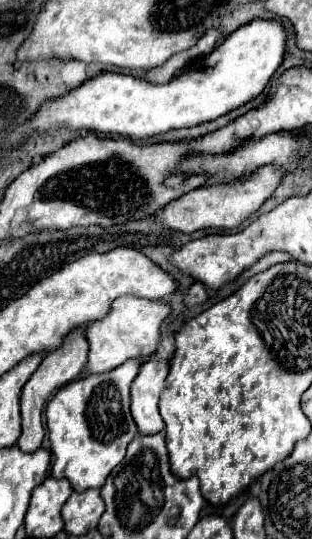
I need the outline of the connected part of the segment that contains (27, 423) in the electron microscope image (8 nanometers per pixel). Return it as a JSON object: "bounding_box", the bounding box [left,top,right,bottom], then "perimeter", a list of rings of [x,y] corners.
{"bounding_box":[17,327,89,451],"perimeter":[[[79,327],[63,339],[61,347],[47,353],[47,357],[43,359],[39,369],[33,373],[29,383],[23,387],[23,393],[21,393],[21,427],[23,427],[23,435],[17,441],[17,445],[23,451],[35,451],[35,449],[41,447],[41,441],[43,441],[43,435],[45,435],[43,421],[41,421],[41,411],[43,411],[47,399],[53,395],[53,391],[57,391],[61,385],[67,385],[69,381],[73,381],[83,371],[83,365],[87,361],[87,351],[89,351],[89,345],[87,345],[87,339],[83,335],[83,327]]]}

